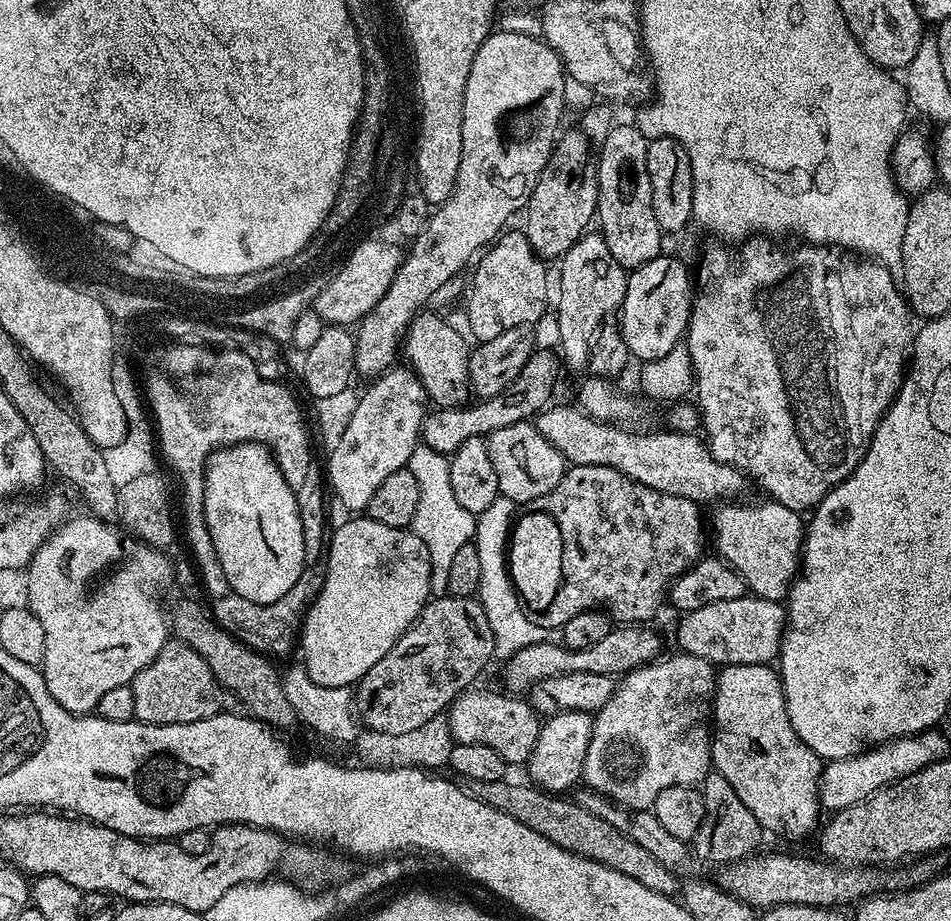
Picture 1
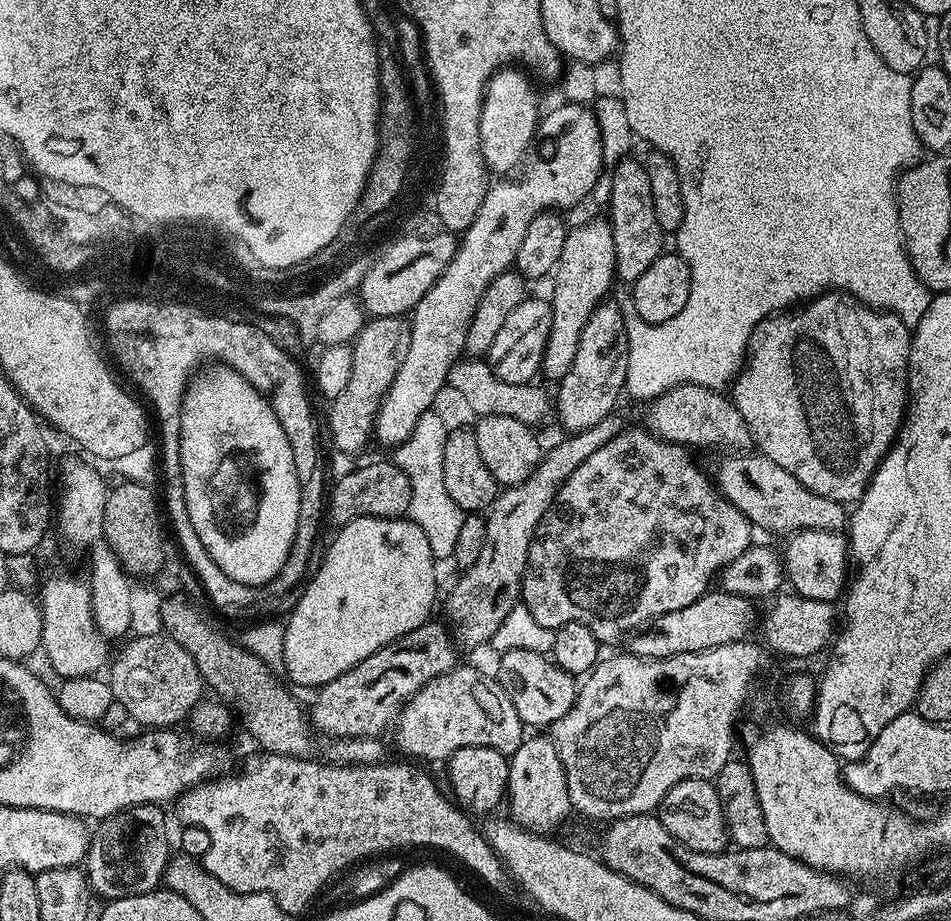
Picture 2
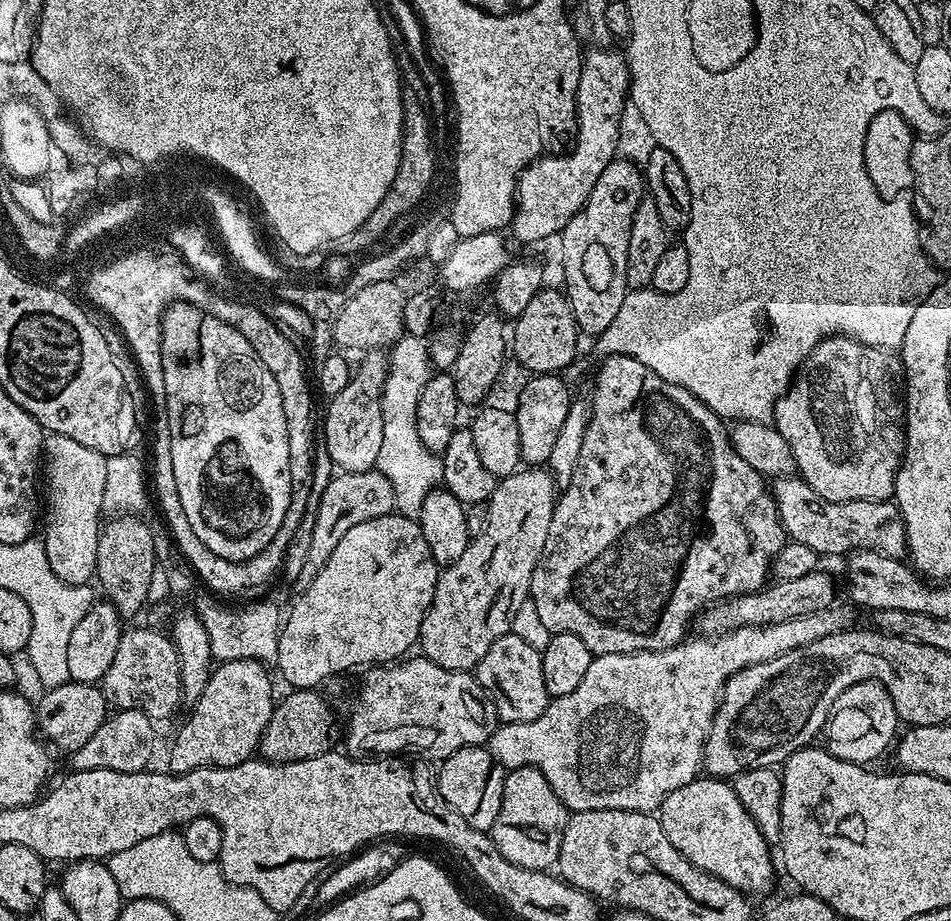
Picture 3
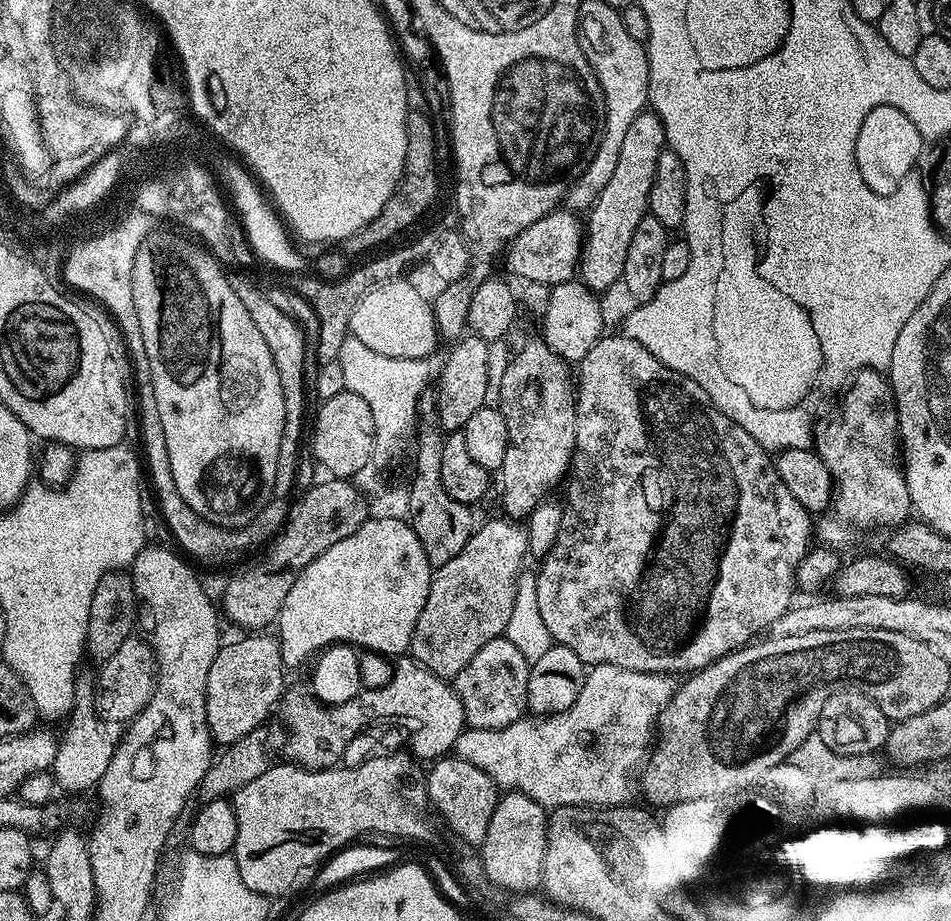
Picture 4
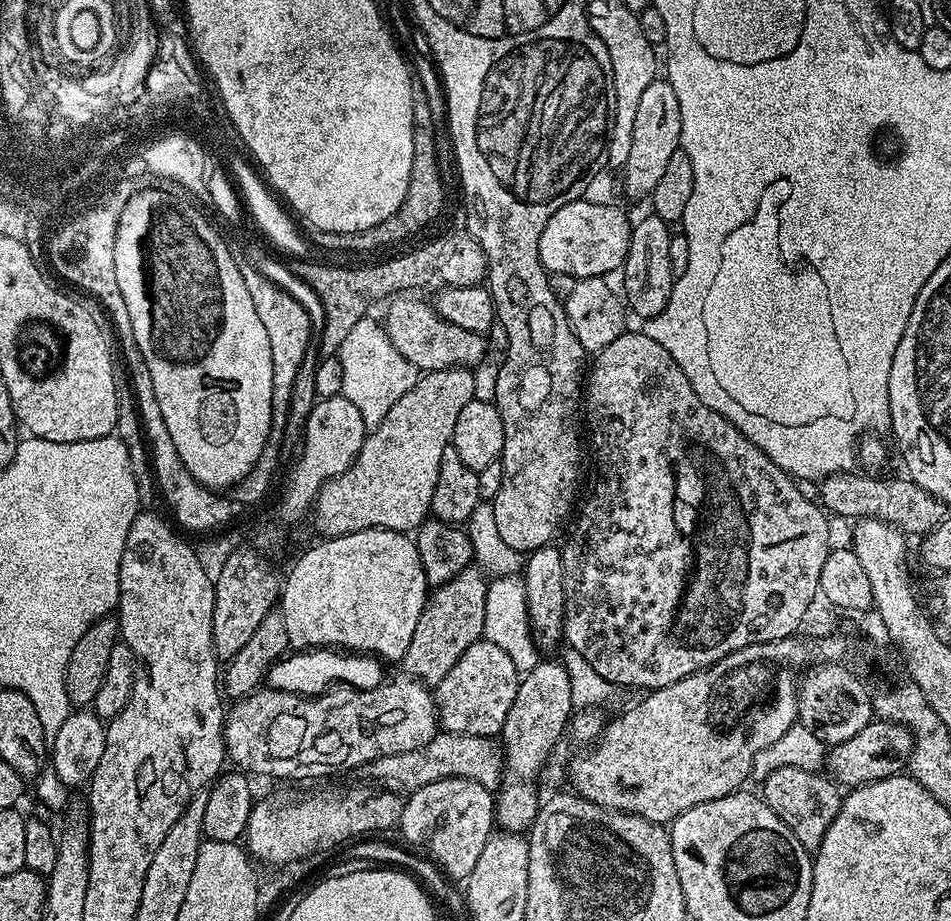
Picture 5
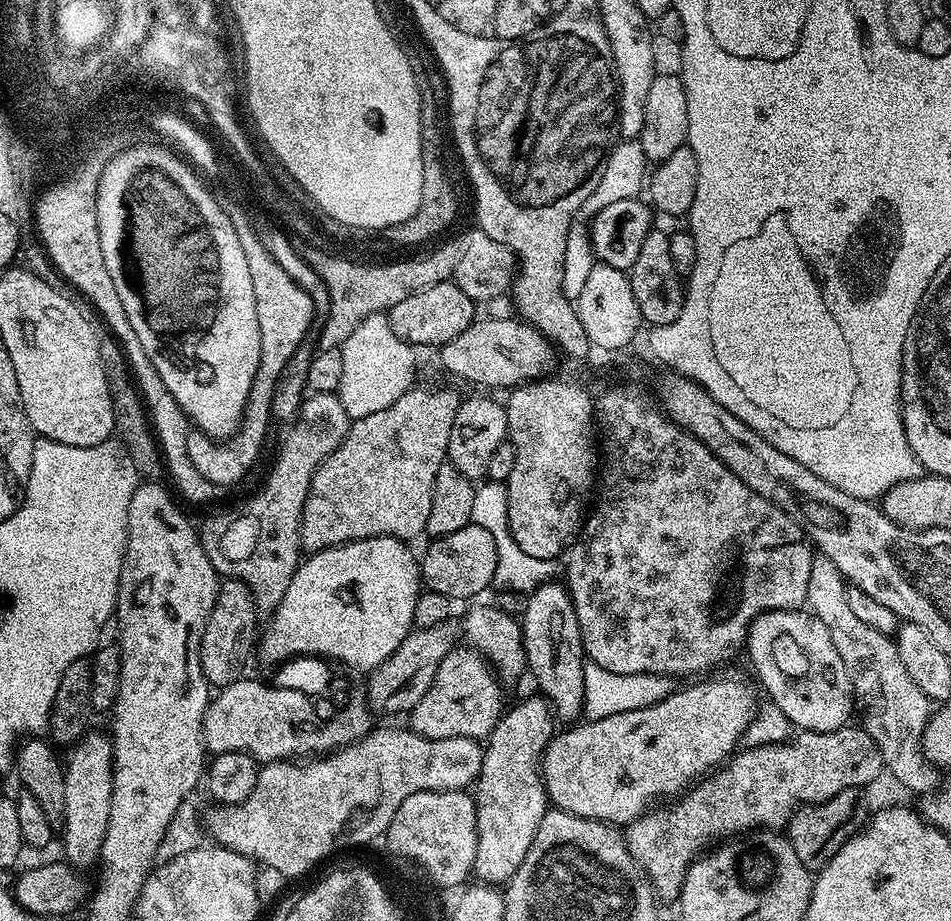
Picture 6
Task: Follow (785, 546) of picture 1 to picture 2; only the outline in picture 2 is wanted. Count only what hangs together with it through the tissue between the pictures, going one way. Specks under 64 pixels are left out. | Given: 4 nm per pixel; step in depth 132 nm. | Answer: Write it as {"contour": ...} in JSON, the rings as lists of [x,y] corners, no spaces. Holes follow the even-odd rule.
{"contour":[[[802,530],[787,537],[788,545],[782,548],[784,575],[791,591],[811,600],[835,601],[845,591],[850,580],[850,549],[847,539],[840,532]]]}

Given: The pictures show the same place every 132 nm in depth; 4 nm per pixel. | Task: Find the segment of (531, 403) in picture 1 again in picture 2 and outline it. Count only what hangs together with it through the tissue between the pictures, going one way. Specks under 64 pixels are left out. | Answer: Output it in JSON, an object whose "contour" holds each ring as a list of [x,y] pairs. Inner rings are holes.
{"contour":[[[607,219],[588,220],[585,224],[569,227],[566,246],[562,246],[562,258],[556,263],[554,281],[556,285],[552,288],[550,303],[552,306],[552,317],[550,318],[550,338],[546,342],[544,351],[544,363],[542,365],[543,375],[548,375],[552,382],[558,382],[574,366],[574,354],[578,354],[578,338],[582,338],[582,330],[594,312],[597,305],[603,303],[608,291],[612,288],[612,280],[617,279],[616,255],[614,254],[614,236],[612,226]]]}

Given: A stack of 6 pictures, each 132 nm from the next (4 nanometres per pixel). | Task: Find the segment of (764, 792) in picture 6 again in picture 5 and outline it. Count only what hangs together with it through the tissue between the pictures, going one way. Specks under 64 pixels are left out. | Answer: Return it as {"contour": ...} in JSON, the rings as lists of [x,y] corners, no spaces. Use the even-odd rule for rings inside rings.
{"contour":[[[876,718],[871,724],[862,726],[854,738],[846,738],[846,742],[831,745],[826,756],[826,768],[837,785],[859,786],[901,775],[911,753],[912,733],[901,724]]]}

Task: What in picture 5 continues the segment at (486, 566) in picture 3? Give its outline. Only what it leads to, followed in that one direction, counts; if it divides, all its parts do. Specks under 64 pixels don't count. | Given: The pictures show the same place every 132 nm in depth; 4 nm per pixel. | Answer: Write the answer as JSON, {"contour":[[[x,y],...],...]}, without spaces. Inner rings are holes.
{"contour":[[[469,566],[431,593],[418,618],[418,626],[414,626],[414,638],[410,646],[406,646],[402,661],[403,667],[412,671],[413,681],[429,686],[442,682],[442,678],[450,674],[454,662],[458,662],[458,658],[462,658],[462,654],[466,654],[466,650],[483,637],[488,585],[489,581],[482,575],[481,569]]]}

